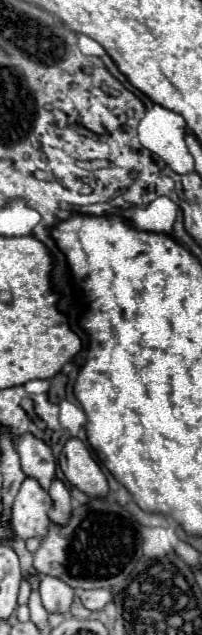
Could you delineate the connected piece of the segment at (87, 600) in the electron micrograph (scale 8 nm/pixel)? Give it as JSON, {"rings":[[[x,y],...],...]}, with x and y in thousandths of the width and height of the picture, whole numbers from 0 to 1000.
{"rings":[[[450,928],[450,931],[381,931],[381,934],[401,940],[401,950],[441,962],[490,962],[530,950],[550,950],[550,934],[530,928]]]}

